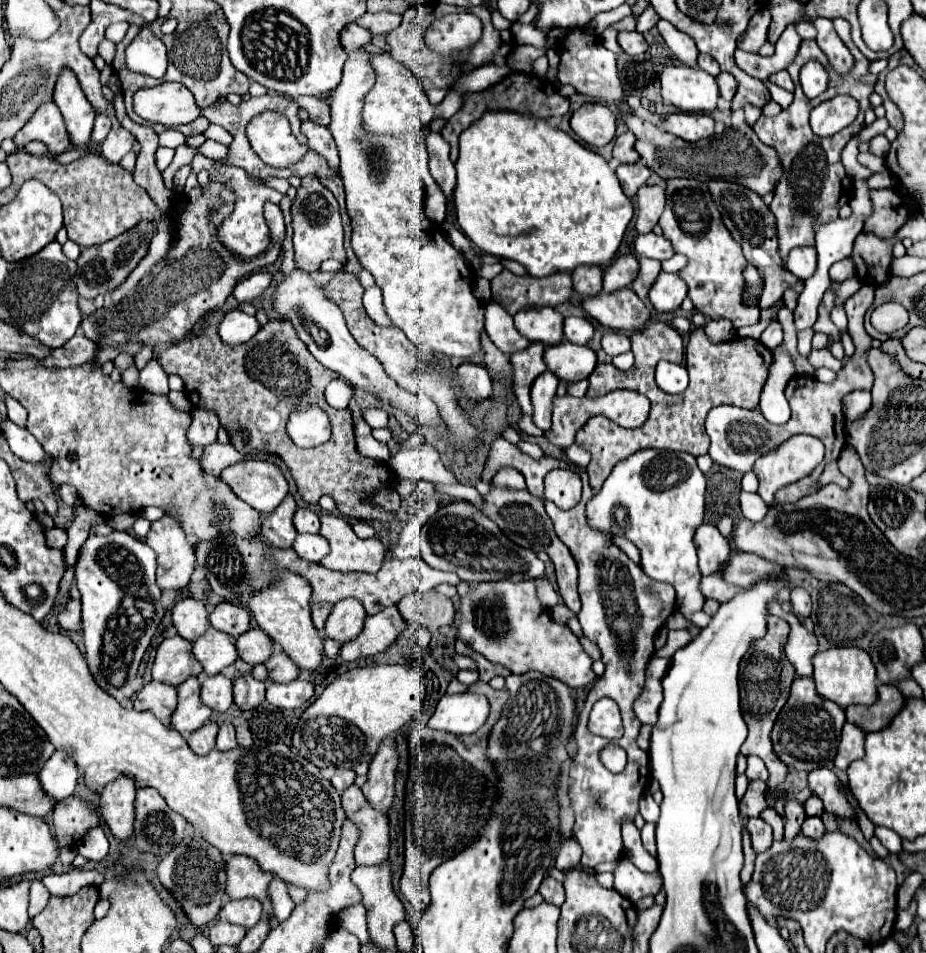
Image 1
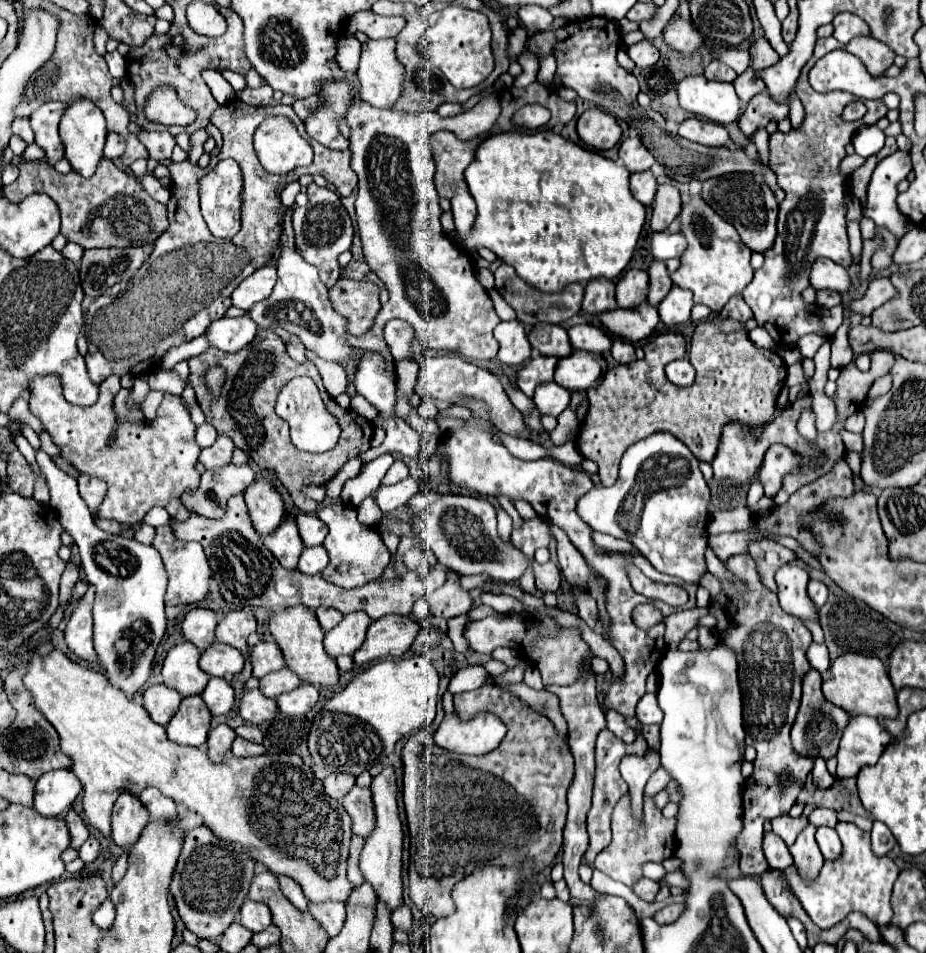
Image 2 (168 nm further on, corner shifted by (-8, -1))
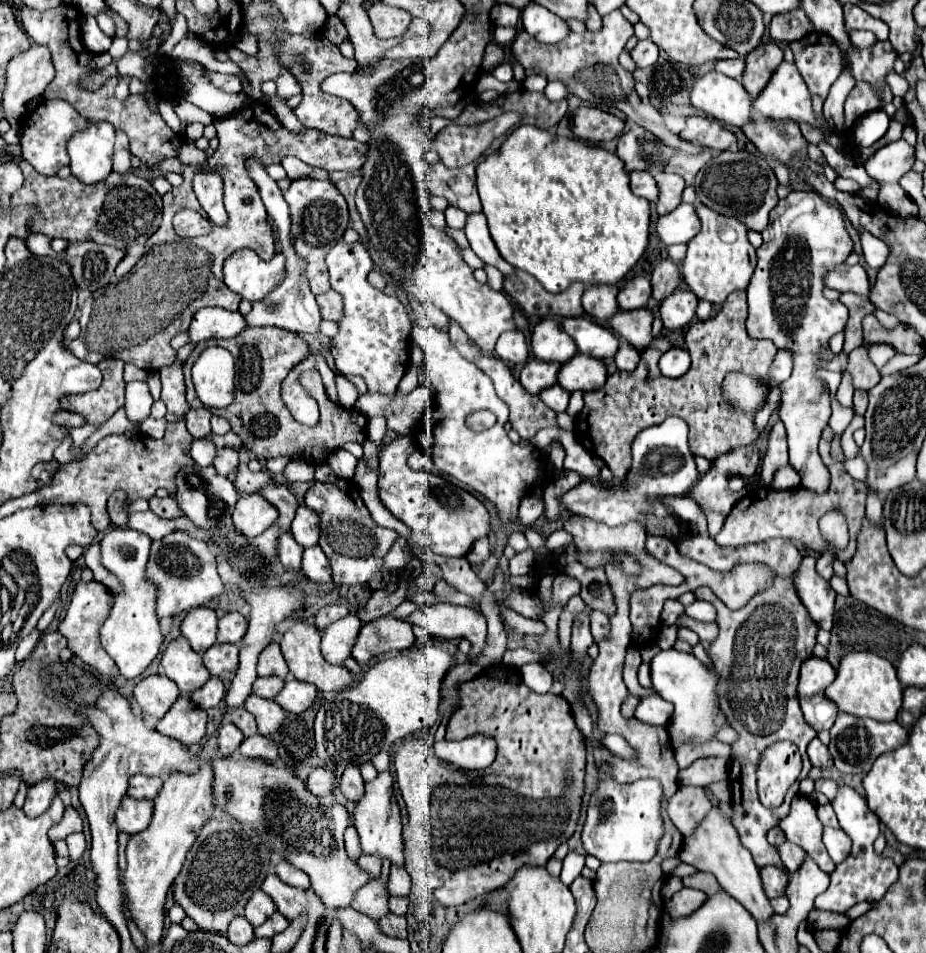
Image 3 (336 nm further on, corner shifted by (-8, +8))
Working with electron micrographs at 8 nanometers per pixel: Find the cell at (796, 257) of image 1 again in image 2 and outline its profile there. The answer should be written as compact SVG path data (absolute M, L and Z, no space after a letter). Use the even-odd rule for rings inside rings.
M823 258L815 262L815 268L811 268L811 286L815 290L847 292L851 288L851 278L843 266Z

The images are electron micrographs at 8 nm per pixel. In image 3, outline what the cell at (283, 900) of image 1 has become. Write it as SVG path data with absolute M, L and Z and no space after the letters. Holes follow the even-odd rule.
M281 861L275 871L277 871L277 877L279 877L283 883L287 883L287 885L291 885L291 887L299 887L299 889L309 889L309 877L307 877L303 871L295 869L291 863Z

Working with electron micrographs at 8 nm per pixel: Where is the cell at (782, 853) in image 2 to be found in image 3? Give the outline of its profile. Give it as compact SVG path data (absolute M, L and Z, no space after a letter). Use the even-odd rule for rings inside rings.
M783 841L781 845L777 845L777 851L781 855L783 865L789 869L789 873L797 871L805 859L805 851L801 847L795 847L795 843L791 843L791 841Z

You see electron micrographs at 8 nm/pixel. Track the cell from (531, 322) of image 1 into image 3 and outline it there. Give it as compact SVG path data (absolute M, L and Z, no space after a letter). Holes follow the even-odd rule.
M543 319L535 325L531 349L537 359L557 363L565 363L577 353L575 341L567 335L567 331L563 331L563 327L559 327L559 321L555 319Z

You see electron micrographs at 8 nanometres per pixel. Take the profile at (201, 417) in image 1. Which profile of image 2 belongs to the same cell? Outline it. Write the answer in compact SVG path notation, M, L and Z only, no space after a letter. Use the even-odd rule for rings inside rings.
M219 436L217 442L211 446L211 448L205 448L199 456L199 462L207 468L207 470L215 470L215 468L221 468L221 466L227 466L231 462L231 456L233 456L233 442L227 440L225 436Z

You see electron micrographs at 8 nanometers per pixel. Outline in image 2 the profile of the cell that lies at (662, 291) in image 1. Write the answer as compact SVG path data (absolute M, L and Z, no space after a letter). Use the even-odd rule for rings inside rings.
M673 286L669 296L665 296L665 300L657 306L661 320L667 326L677 326L677 324L685 324L691 316L691 308L693 308L693 296L689 290L683 290L679 286Z

